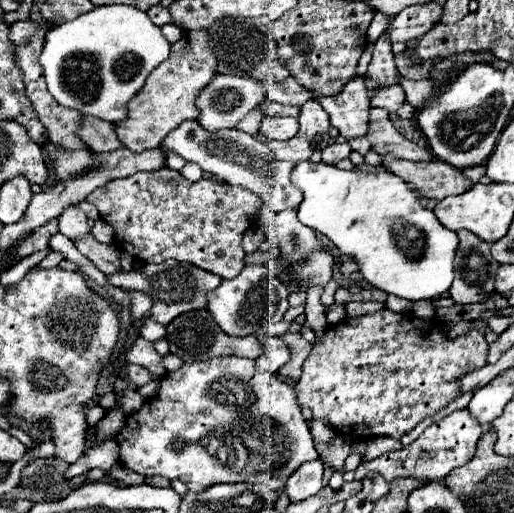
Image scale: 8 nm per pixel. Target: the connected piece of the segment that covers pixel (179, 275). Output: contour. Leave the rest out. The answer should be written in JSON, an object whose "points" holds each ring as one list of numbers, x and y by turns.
{"points":[[168,260,168,262,162,262,162,264,144,264,142,270,130,270,130,272,112,274,112,276,108,276,108,280,114,286,124,286,124,288,130,288,130,290,146,292,154,302,152,310,150,310,152,318,158,324,164,324,164,326,172,318,176,318,178,314,206,308,206,304,208,304,206,294,210,290,214,290,222,282,220,276,216,276,212,272,206,272,202,268,196,268,194,264,178,262,178,260]]}

